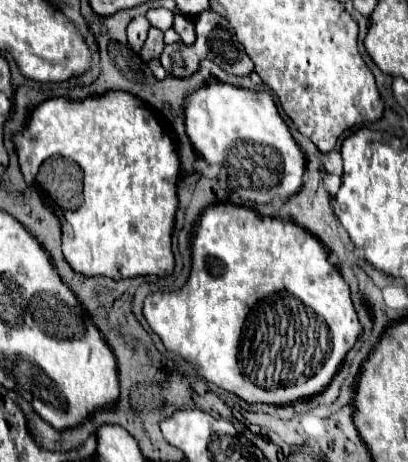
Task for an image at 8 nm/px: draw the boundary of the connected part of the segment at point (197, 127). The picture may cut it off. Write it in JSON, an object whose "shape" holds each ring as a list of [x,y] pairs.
{"shape":[[[211,83],[201,87],[197,93],[189,95],[185,101],[185,127],[187,135],[195,147],[195,151],[207,163],[219,163],[221,173],[219,181],[227,189],[239,193],[245,201],[253,203],[271,203],[273,199],[289,199],[301,187],[303,169],[305,169],[305,155],[301,153],[299,145],[291,137],[289,127],[285,125],[283,117],[277,111],[273,97],[265,91],[253,91],[243,87],[233,87],[227,83]]]}

